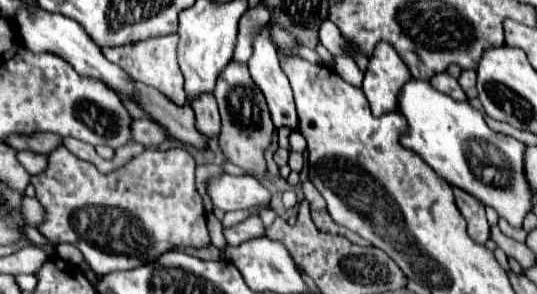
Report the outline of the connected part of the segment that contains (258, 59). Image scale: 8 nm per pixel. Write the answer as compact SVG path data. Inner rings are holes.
M262 29L262 33L256 35L254 53L248 61L248 67L254 83L260 87L268 101L276 129L288 127L290 131L296 131L298 115L294 107L292 87L288 77L280 69L274 45L268 41L268 29Z

